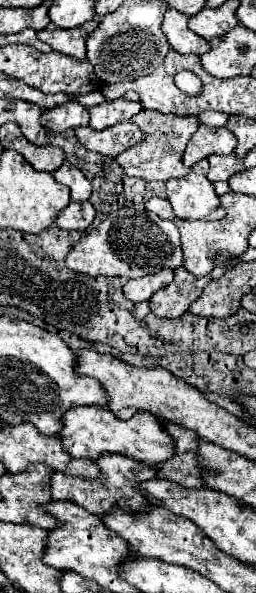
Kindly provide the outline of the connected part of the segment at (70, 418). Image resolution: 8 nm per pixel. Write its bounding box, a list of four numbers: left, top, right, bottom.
[57,407,173,467]

